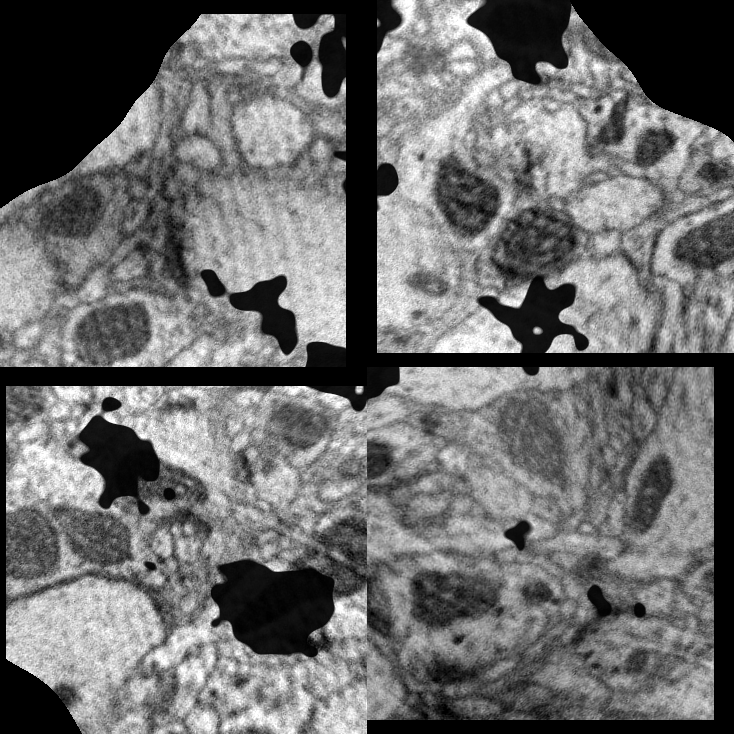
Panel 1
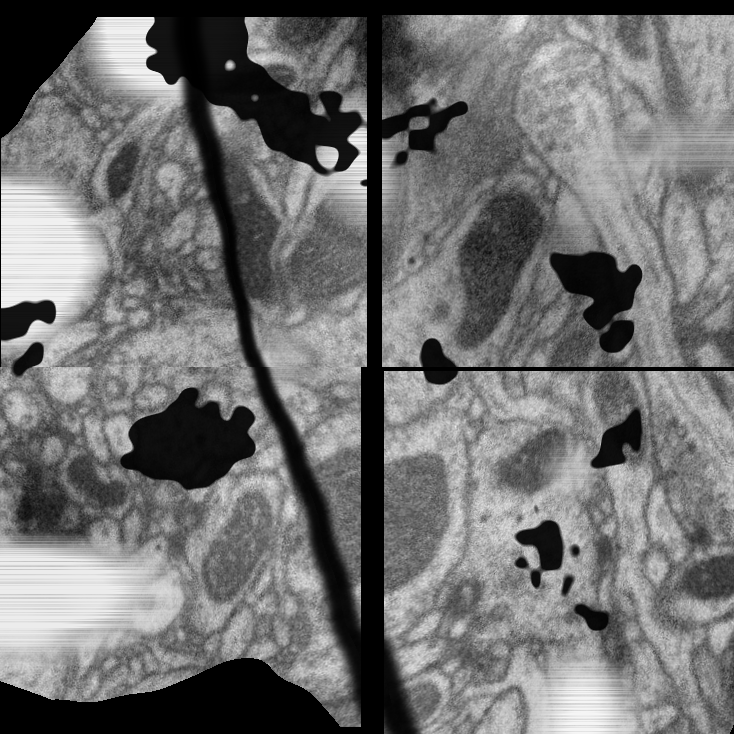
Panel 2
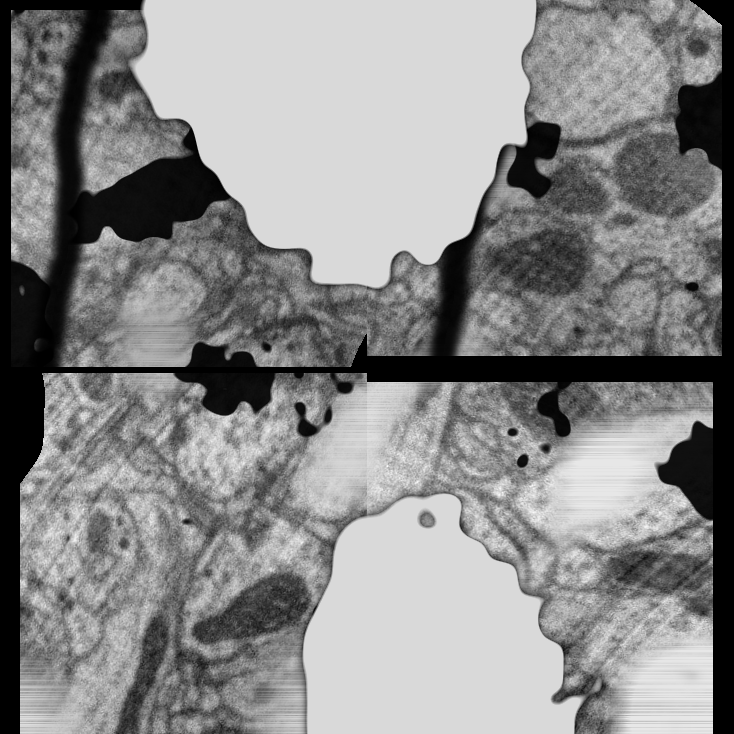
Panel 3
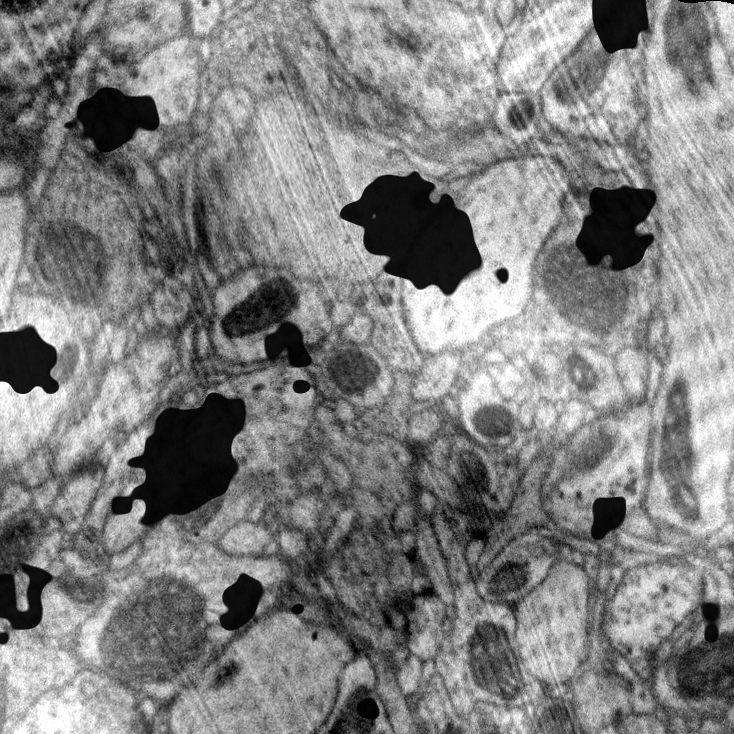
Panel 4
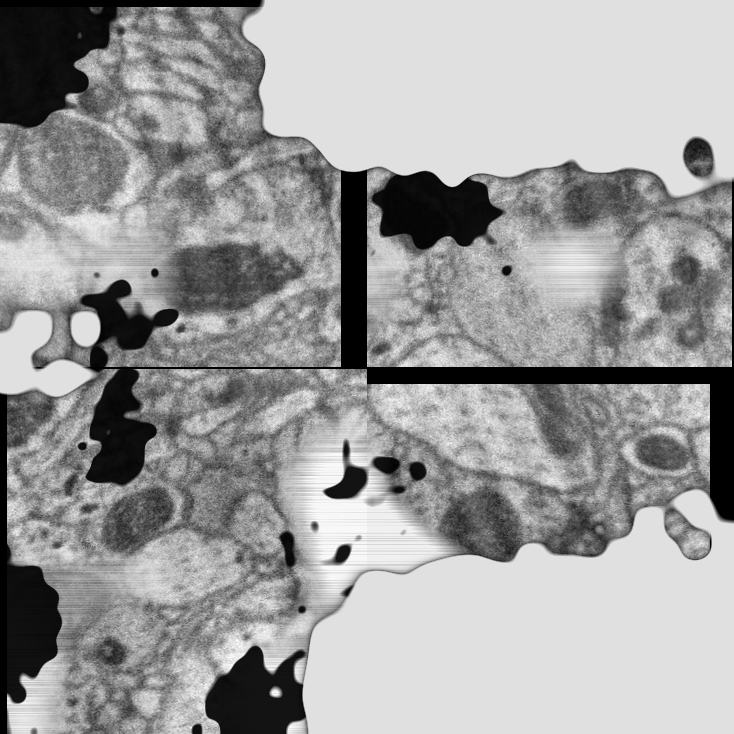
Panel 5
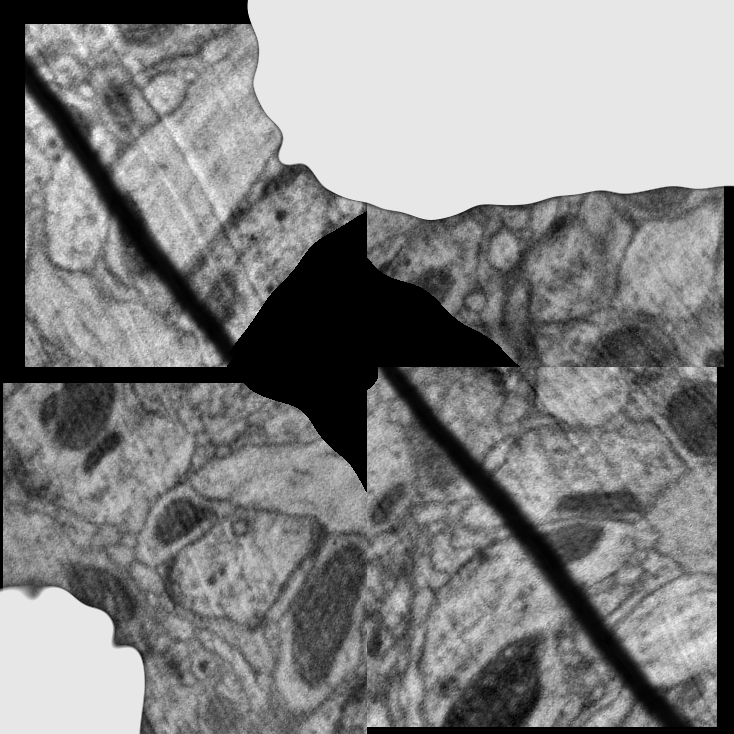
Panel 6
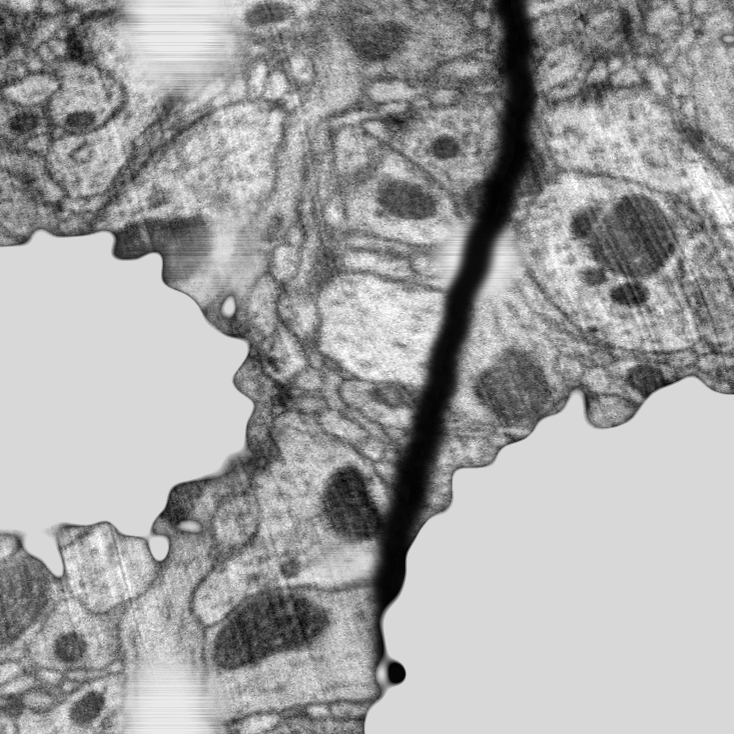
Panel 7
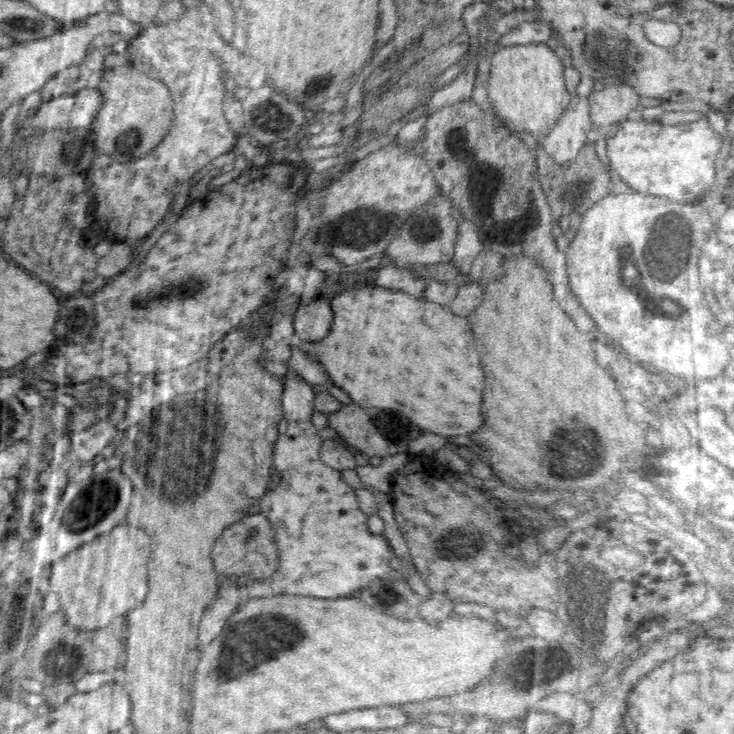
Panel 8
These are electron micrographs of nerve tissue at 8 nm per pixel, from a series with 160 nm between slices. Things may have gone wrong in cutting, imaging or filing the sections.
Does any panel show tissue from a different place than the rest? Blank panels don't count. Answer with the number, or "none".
2

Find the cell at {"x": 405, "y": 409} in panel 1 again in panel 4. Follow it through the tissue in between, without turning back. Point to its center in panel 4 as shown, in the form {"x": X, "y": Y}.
{"x": 434, "y": 379}

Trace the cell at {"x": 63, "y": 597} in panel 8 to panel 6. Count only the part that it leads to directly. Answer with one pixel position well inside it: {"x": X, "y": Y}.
{"x": 669, "y": 267}

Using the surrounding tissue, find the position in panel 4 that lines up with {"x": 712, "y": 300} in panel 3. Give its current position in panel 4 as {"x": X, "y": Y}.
{"x": 58, "y": 543}

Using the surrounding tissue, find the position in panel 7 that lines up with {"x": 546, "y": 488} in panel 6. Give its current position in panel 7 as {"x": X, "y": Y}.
{"x": 447, "y": 132}

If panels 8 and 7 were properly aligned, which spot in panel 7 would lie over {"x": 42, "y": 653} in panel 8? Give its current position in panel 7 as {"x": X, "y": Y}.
{"x": 38, "y": 639}

